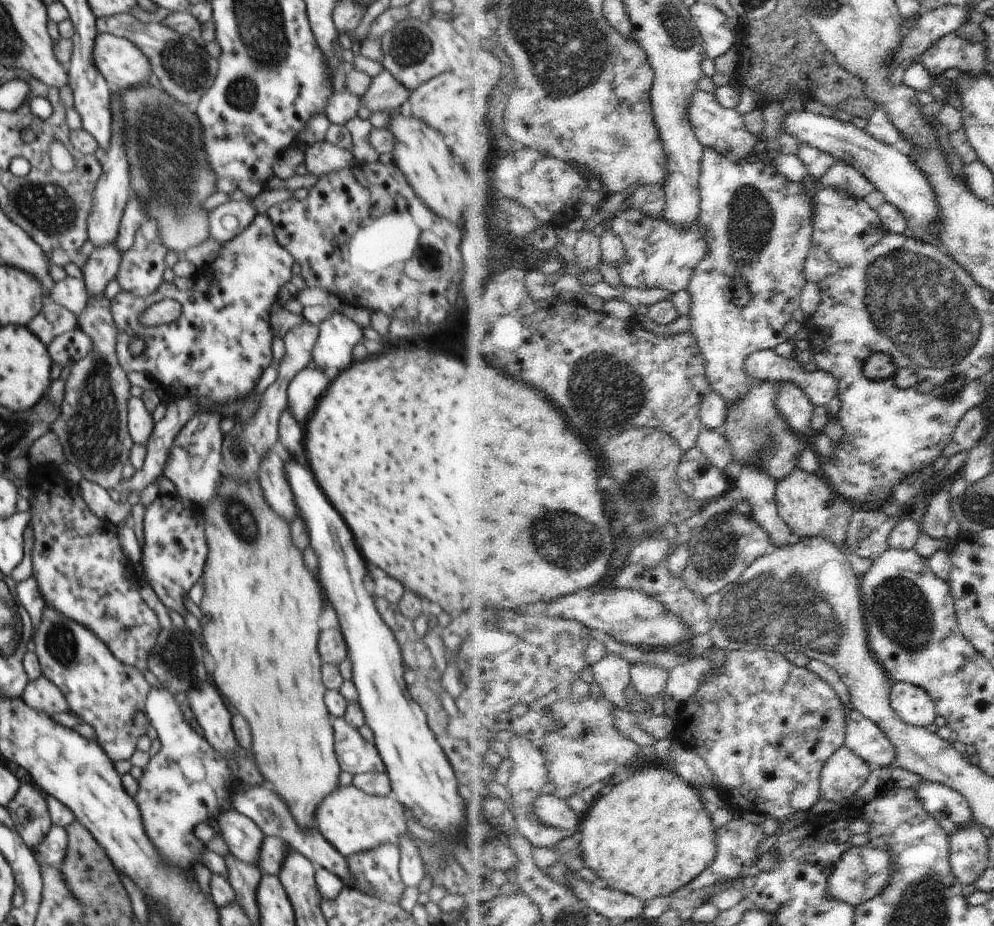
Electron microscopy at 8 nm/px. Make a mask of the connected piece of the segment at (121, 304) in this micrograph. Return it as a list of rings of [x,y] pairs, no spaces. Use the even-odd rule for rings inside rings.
[[[260,214],[256,215],[256,218],[252,220],[250,226],[247,226],[238,236],[232,238],[232,240],[226,241],[222,244],[223,248],[220,252],[219,257],[213,261],[212,263],[206,264],[207,266],[203,266],[198,268],[196,276],[194,276],[194,287],[192,288],[192,292],[190,291],[181,291],[179,290],[174,283],[168,283],[164,281],[159,287],[158,290],[147,297],[137,297],[133,294],[130,294],[126,291],[120,291],[114,299],[111,300],[111,311],[112,316],[114,317],[114,322],[116,328],[118,329],[117,336],[117,345],[115,346],[115,351],[117,354],[118,362],[120,366],[127,372],[145,372],[150,373],[156,381],[160,384],[166,386],[166,389],[169,390],[172,394],[174,394],[177,398],[186,398],[191,399],[192,397],[196,397],[199,401],[205,400],[208,397],[211,401],[214,401],[216,404],[225,403],[226,401],[234,401],[238,399],[242,399],[248,396],[249,393],[252,393],[256,384],[258,384],[258,380],[260,380],[260,376],[264,374],[264,371],[271,369],[273,356],[272,356],[272,339],[273,339],[273,330],[270,326],[270,309],[274,302],[277,302],[278,290],[282,288],[282,285],[286,284],[286,282],[290,281],[292,277],[292,264],[294,264],[293,256],[286,250],[275,237],[274,229],[272,221],[268,214]],[[164,298],[173,298],[180,302],[182,306],[182,313],[179,318],[169,324],[162,324],[158,326],[146,326],[142,325],[140,320],[140,315],[148,306],[152,306],[155,302],[158,302]],[[134,336],[142,337],[146,340],[146,351],[142,356],[136,358],[131,355],[130,350],[128,349],[128,344]]]

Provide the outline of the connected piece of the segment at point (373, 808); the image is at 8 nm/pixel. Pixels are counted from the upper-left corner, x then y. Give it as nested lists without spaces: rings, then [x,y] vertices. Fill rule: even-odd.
[[[354,783],[340,786],[324,797],[315,810],[317,829],[335,846],[345,857],[352,853],[372,850],[385,842],[396,843],[406,833],[410,835],[406,826],[405,806],[393,798],[392,795],[379,797],[368,794],[354,786]]]

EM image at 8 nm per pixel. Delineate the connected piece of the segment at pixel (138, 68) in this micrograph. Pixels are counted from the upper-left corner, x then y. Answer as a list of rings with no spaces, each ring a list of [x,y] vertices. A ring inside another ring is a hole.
[[[99,32],[95,36],[92,56],[95,67],[118,92],[152,80],[149,60],[127,38]]]

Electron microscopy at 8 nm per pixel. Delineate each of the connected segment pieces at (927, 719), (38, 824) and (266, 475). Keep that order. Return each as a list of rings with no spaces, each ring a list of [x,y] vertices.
[[[894,683],[892,702],[903,719],[910,724],[926,727],[936,718],[936,703],[930,694],[914,683]]]
[[[21,784],[16,796],[6,807],[9,809],[16,832],[22,837],[26,846],[30,849],[37,847],[53,825],[43,792],[34,785]]]
[[[268,452],[264,462],[260,463],[260,470],[257,472],[260,478],[260,486],[264,490],[266,502],[272,506],[272,510],[286,518],[294,518],[294,496],[290,494],[290,486],[286,482],[286,472],[284,472],[284,460],[276,452]]]

